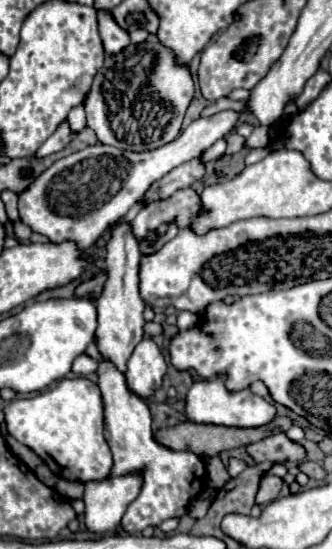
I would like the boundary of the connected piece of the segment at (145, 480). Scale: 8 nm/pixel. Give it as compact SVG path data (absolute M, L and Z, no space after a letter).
M92 341L86 349L86 355L100 363L98 367L98 387L104 399L104 437L112 449L114 465L110 477L120 477L128 473L140 473L142 489L140 495L128 505L122 517L122 529L126 533L140 533L144 527L158 527L164 519L180 519L186 515L190 501L194 501L206 489L206 465L204 459L190 451L172 451L164 445L158 445L152 435L152 419L146 403L134 395L124 375L110 363L104 361Z

